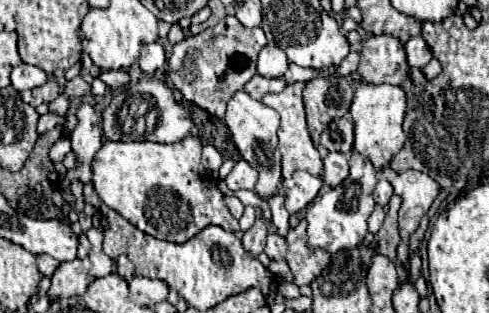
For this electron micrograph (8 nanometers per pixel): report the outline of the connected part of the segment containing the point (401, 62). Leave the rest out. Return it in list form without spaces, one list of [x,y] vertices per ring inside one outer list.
[[[389,35],[369,37],[361,43],[361,63],[357,73],[365,83],[401,85],[409,75],[405,49],[399,39]]]

